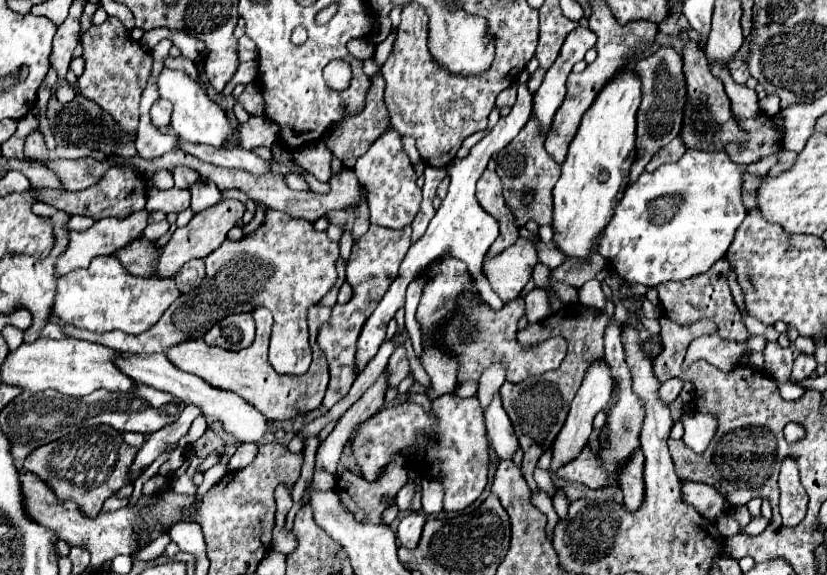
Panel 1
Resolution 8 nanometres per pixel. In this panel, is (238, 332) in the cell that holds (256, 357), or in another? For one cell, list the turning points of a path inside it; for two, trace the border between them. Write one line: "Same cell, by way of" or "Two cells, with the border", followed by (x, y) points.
Two cells, with the border (203, 338), (208, 345), (223, 347), (232, 351), (240, 351), (240, 349), (249, 347), (255, 339), (255, 321), (252, 312)

